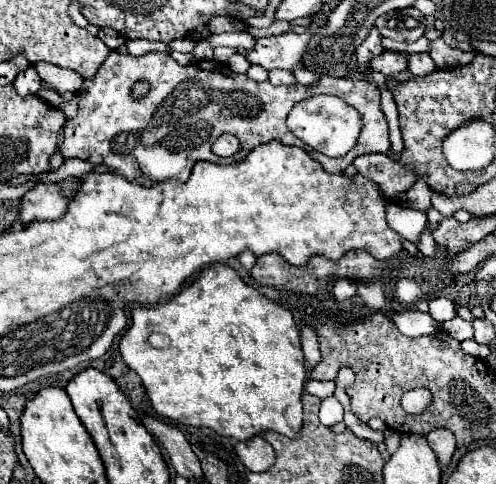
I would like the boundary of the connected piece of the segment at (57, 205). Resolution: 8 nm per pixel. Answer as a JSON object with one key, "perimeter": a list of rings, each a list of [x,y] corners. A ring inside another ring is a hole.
{"perimeter":[[[38,182],[22,198],[20,220],[24,224],[32,220],[58,220],[68,212],[70,200],[62,196],[62,182]]]}

